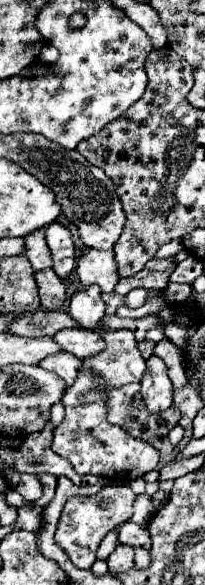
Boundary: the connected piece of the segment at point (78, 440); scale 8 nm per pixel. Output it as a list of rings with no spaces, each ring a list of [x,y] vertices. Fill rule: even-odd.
[[[92,285],[84,291],[76,291],[70,297],[70,307],[68,307],[70,317],[82,329],[96,331],[102,337],[102,341],[106,343],[106,347],[104,347],[104,351],[100,351],[92,357],[86,357],[82,361],[76,383],[70,389],[66,389],[66,393],[62,397],[62,403],[66,407],[66,417],[54,429],[52,451],[58,453],[60,457],[68,459],[74,465],[74,469],[82,475],[90,473],[90,475],[106,477],[110,481],[130,483],[136,477],[142,477],[144,473],[156,469],[158,451],[152,445],[146,445],[144,441],[134,439],[122,427],[110,425],[106,421],[106,415],[108,415],[108,411],[106,411],[108,395],[106,393],[110,393],[112,389],[124,387],[128,383],[140,383],[144,369],[146,369],[146,361],[142,359],[142,355],[138,351],[134,333],[130,333],[128,329],[110,331],[100,325],[104,319],[104,311],[106,311],[106,303],[102,301],[100,289],[96,285]],[[100,379],[102,379],[102,385],[100,385]]]

